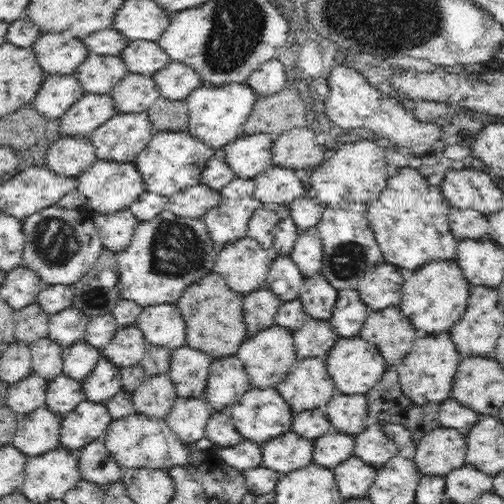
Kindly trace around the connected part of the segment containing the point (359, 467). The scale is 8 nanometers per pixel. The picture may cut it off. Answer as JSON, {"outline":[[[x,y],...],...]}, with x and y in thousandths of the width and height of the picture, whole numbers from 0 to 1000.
{"outline":[[[702,905],[659,931],[671,958],[677,996],[722,984],[738,960],[746,929]]]}

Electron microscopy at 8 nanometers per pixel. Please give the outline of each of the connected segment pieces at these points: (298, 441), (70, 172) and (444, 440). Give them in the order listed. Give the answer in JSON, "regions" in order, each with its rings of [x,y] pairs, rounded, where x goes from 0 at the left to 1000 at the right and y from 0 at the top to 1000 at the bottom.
{"regions":[[[[577,853],[548,869],[540,869],[518,883],[518,925],[540,931],[552,940],[571,940],[573,937],[603,929],[619,919],[621,873],[591,865]]],[[[135,270],[101,286],[91,317],[81,327],[107,345],[147,355],[163,339],[175,337],[192,315],[177,272]]],[[[869,847],[833,871],[819,919],[835,944],[883,946],[923,923],[925,895],[925,871],[911,853]]]]}

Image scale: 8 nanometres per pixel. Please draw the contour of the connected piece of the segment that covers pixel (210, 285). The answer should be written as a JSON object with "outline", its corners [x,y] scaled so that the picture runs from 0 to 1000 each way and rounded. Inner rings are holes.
{"outline":[[[425,536],[365,571],[357,595],[347,603],[369,639],[367,675],[373,687],[411,698],[425,710],[470,702],[476,685],[488,675],[476,599],[480,583],[464,579],[440,546]]]}

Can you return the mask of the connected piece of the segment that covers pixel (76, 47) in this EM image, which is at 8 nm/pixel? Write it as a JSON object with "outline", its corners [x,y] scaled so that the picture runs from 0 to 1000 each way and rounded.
{"outline":[[[87,67],[63,91],[87,151],[145,149],[173,109],[159,75],[131,75],[127,67]]]}

